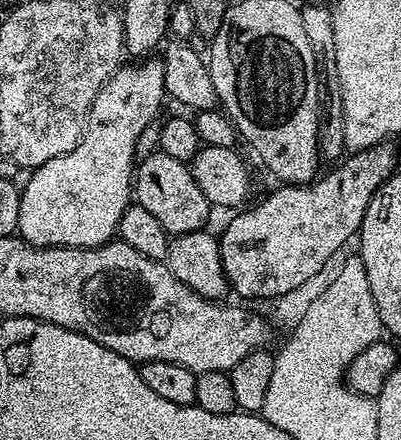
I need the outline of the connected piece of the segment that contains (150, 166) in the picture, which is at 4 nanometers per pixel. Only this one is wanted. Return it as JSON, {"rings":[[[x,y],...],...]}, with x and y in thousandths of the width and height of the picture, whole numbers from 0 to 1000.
{"rings":[[[387,343],[379,355],[344,366],[332,402],[332,445],[426,536],[449,536],[514,520],[516,498],[531,484],[531,468],[501,441],[501,423],[481,405],[474,380],[421,350]]]}

